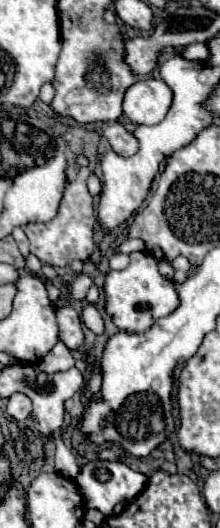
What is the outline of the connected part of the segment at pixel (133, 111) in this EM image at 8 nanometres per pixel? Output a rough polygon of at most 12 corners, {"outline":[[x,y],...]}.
{"outline":[[136,81],[122,111],[138,125],[156,125],[172,105],[164,81]]}

